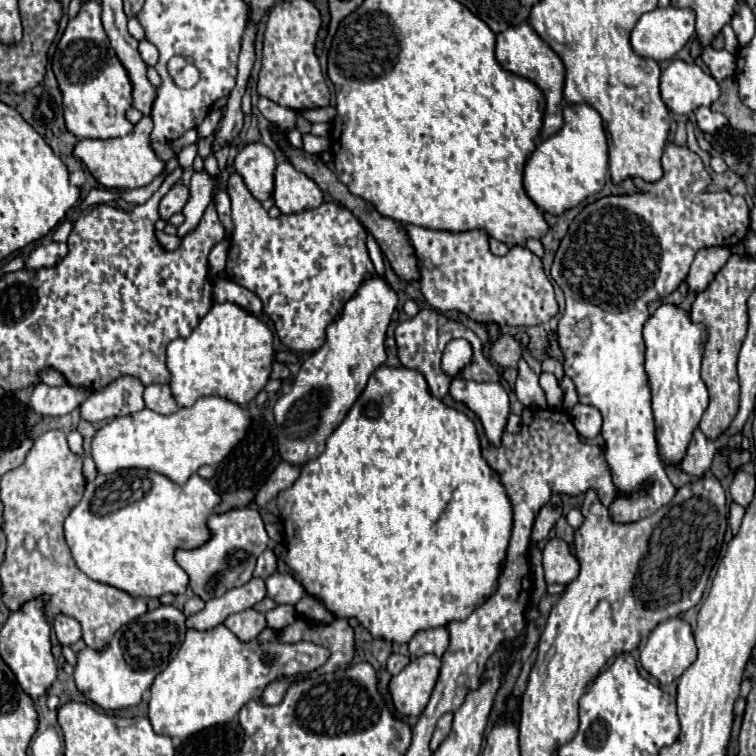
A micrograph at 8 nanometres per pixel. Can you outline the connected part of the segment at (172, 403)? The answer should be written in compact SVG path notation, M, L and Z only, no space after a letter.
M150 384L144 388L144 402L146 408L158 412L158 414L172 414L180 406L176 406L176 400L172 398L168 384Z

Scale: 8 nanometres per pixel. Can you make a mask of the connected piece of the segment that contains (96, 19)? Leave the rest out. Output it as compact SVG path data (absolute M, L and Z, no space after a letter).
M84 2L80 12L68 20L68 26L52 56L60 92L64 96L64 122L76 138L116 138L132 132L124 110L132 106L132 84L100 22L102 8L96 2Z

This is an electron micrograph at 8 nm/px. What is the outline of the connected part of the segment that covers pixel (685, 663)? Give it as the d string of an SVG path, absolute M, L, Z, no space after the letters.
M670 618L666 622L662 622L660 626L656 626L640 654L640 662L642 668L646 672L650 672L650 676L654 676L660 684L670 684L676 678L680 678L680 674L696 660L696 644L694 644L694 634L692 628L686 620L682 618Z

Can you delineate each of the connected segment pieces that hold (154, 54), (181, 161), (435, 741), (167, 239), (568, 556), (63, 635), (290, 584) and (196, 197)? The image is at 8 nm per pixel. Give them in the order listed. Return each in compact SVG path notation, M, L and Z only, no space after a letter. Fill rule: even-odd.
M140 40L138 50L140 50L140 56L142 56L142 60L144 60L146 64L156 64L156 62L158 62L158 50L156 50L156 46L150 44L148 40Z
M196 144L182 148L180 154L178 154L178 166L180 166L182 170L188 170L188 168L192 166L194 158L196 158Z
M444 714L444 716L438 720L436 730L434 730L434 736L432 736L432 740L430 740L430 750L432 750L432 752L434 752L434 750L440 746L440 742L450 734L450 726L452 726L452 714Z
M156 232L156 238L158 238L158 242L160 242L160 246L164 250L176 250L180 246L180 238L178 236L170 236L166 232Z
M550 540L542 550L544 562L544 580L546 584L562 584L566 586L576 578L576 558L572 558L572 550L564 540Z
M60 614L60 616L54 618L52 628L54 628L56 638L60 640L60 644L70 646L70 644L76 644L76 642L82 638L82 634L80 634L80 624L78 624L74 618L64 616L64 614Z
M280 572L272 574L266 580L266 590L276 604L292 604L292 606L306 594L300 582L296 582L290 574L280 574Z
M194 172L192 182L190 182L190 200L186 202L186 206L182 210L186 220L182 222L182 226L178 226L180 238L184 238L188 232L192 232L198 226L198 222L210 202L212 188L214 188L214 182L206 172Z

